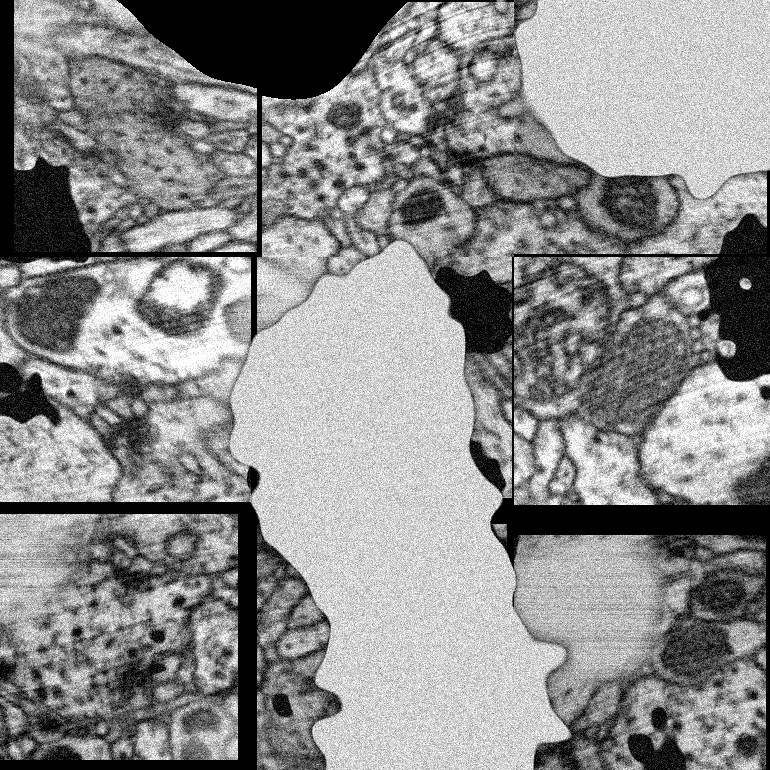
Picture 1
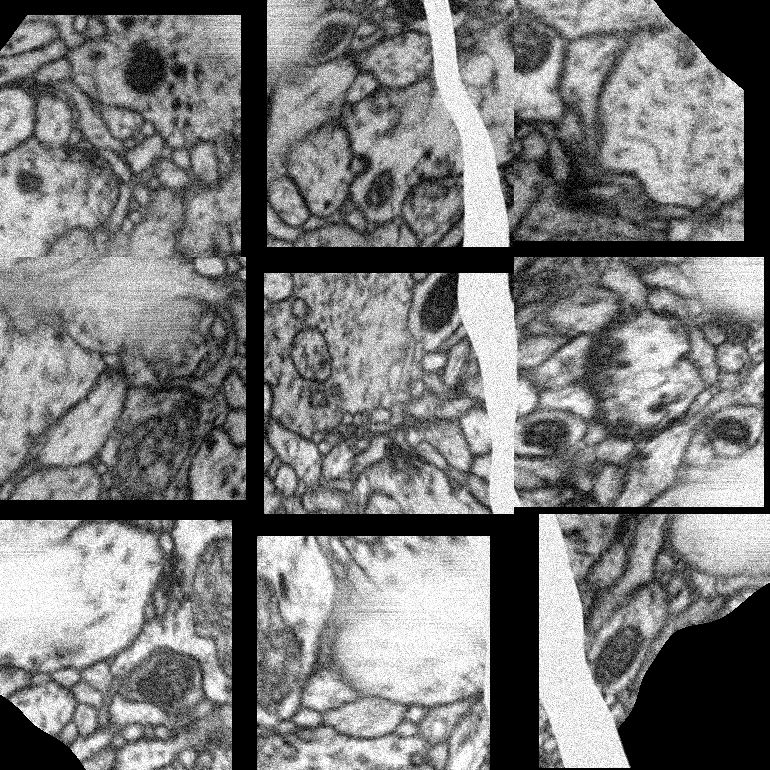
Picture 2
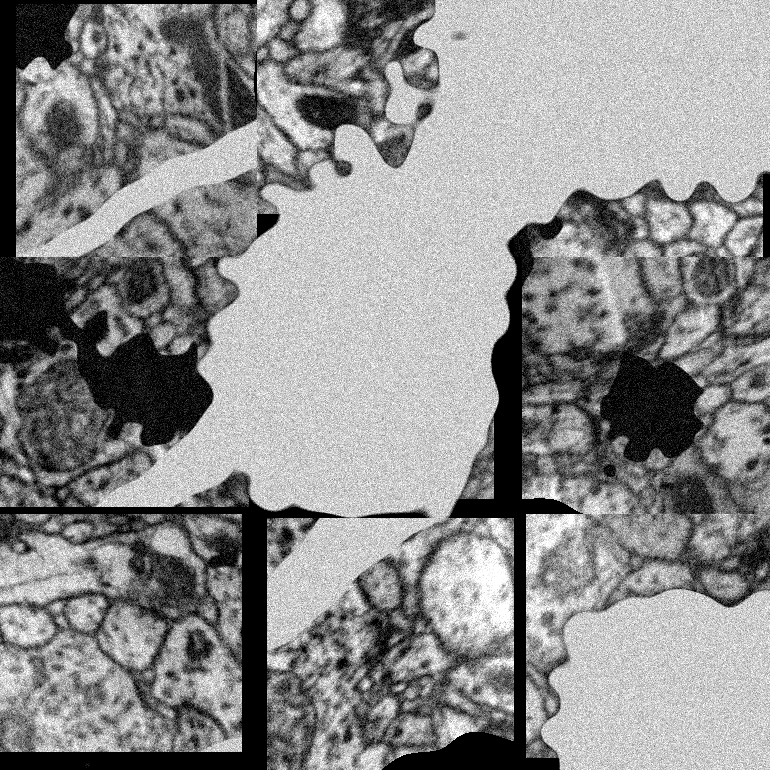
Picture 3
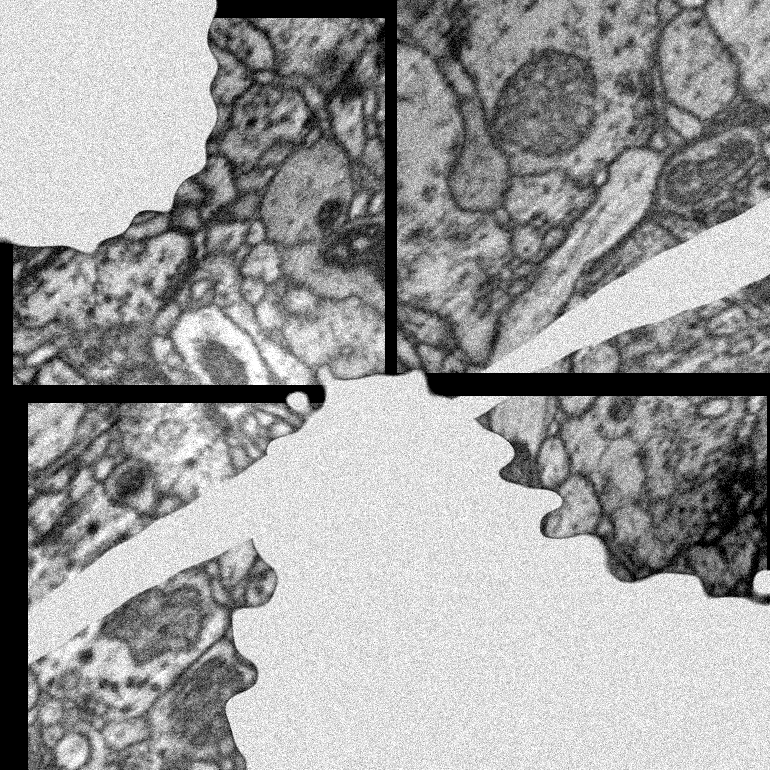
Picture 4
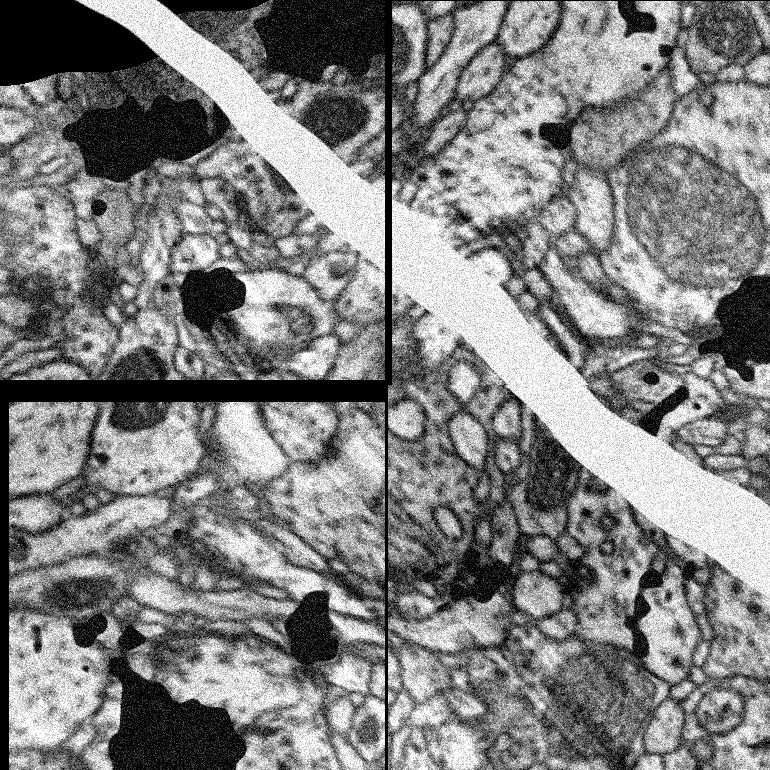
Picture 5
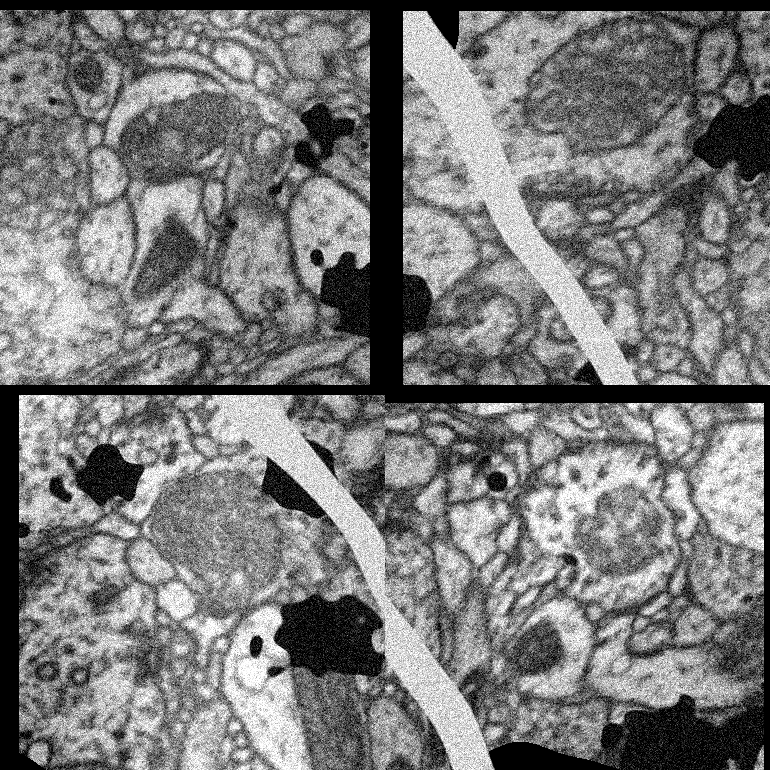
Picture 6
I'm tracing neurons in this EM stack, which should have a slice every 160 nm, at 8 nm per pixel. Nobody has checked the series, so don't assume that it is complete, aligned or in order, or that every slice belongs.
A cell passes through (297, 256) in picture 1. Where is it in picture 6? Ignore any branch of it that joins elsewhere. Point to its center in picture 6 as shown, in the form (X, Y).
(104, 244)

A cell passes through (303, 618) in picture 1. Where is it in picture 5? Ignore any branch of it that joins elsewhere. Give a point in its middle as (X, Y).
(353, 675)

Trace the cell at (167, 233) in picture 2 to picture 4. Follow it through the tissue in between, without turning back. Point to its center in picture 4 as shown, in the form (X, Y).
(528, 242)

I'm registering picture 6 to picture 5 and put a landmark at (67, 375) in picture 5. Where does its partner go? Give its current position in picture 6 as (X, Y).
(325, 206)

